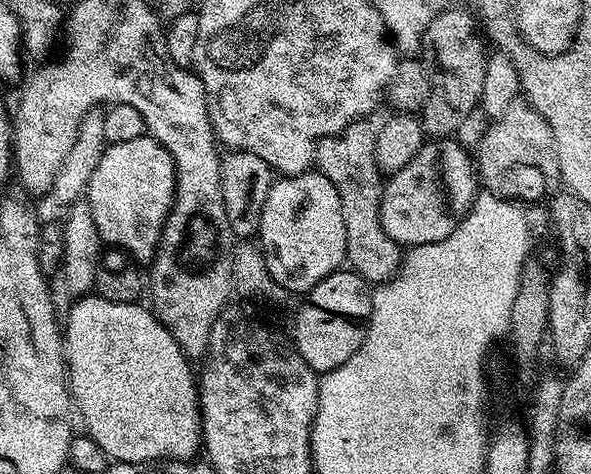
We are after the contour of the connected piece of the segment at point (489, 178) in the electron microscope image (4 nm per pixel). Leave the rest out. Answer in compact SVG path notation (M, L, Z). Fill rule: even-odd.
M513 100L481 136L481 142L475 147L475 168L480 184L507 201L526 203L539 200L544 193L552 194L561 181L561 172L555 135L551 135L547 119L543 119L528 101Z

